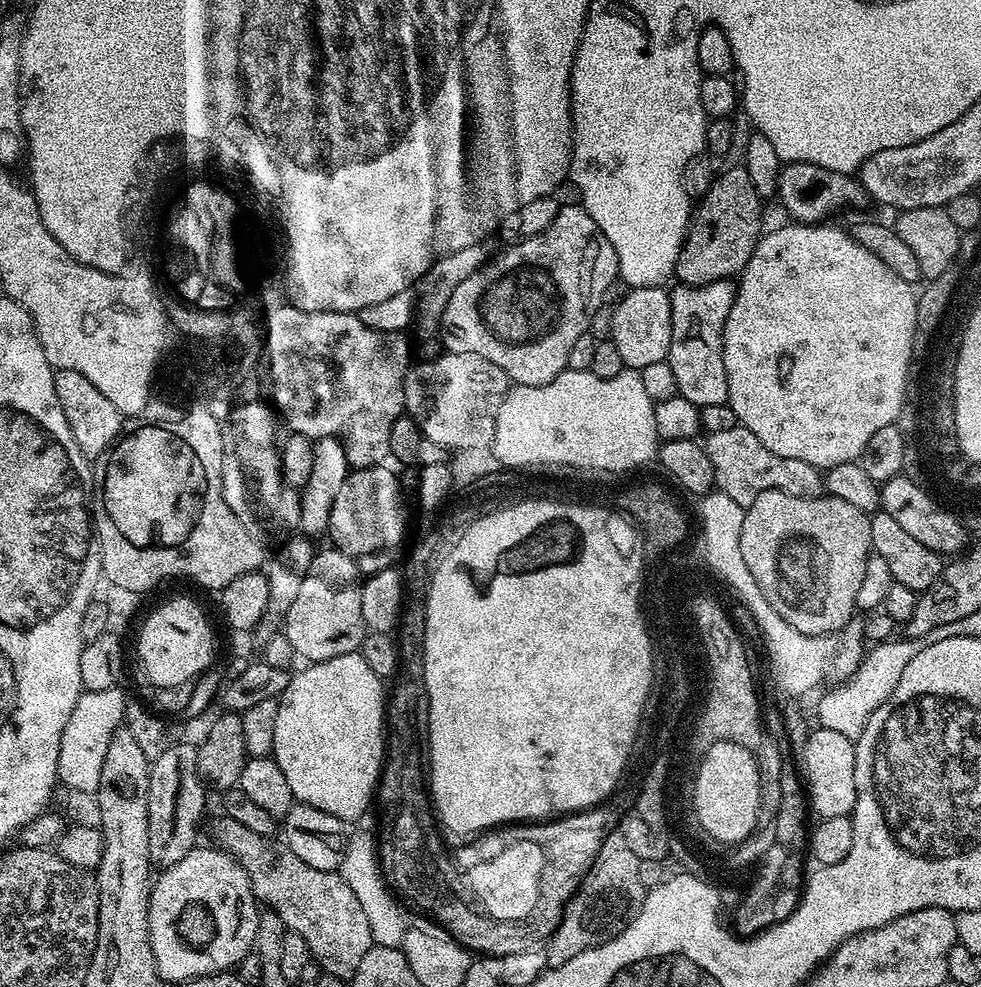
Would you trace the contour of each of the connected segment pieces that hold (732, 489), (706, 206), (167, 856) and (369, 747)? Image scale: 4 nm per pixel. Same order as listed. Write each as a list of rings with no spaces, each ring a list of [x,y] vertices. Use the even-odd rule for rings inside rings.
[[[743,426],[707,433],[706,447],[710,463],[714,466],[716,488],[730,494],[730,498],[734,498],[734,502],[743,508],[748,508],[750,502],[754,502],[754,498],[766,490],[782,490],[795,496],[818,496],[824,492],[821,469],[810,466],[810,462],[801,462],[798,458],[782,458],[782,454],[766,450],[766,446],[758,442],[754,433]]]
[[[742,166],[728,168],[708,188],[704,201],[695,205],[684,245],[677,258],[675,277],[679,283],[706,285],[737,277],[753,256],[764,232],[760,191],[750,182]]]
[[[181,742],[170,746],[161,757],[151,761],[148,769],[148,825],[150,826],[150,858],[157,869],[174,866],[197,847],[196,823],[204,816],[206,785],[198,770],[195,743]]]
[[[359,651],[350,654],[342,654],[338,658],[318,660],[304,666],[300,673],[289,679],[286,690],[278,698],[276,705],[276,717],[274,718],[274,746],[272,747],[272,759],[282,766],[282,774],[290,785],[293,801],[314,806],[314,810],[322,810],[326,814],[334,814],[334,818],[351,822],[363,814],[374,800],[377,783],[380,779],[380,770],[384,766],[384,753],[386,751],[386,684],[370,666],[366,666],[366,658],[360,656]]]

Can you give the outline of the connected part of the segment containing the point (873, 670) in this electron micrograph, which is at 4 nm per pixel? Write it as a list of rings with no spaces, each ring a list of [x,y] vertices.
[[[933,629],[930,633],[918,639],[917,637],[903,638],[894,642],[884,642],[865,653],[863,662],[858,670],[846,681],[833,685],[818,702],[819,725],[826,729],[835,730],[838,734],[855,741],[861,736],[868,716],[874,712],[893,693],[909,662],[918,654],[920,648],[942,642],[945,636],[940,636],[940,630]]]

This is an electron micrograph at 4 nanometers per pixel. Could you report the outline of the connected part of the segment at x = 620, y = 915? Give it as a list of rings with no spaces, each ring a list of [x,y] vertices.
[[[619,830],[609,831],[590,870],[565,905],[560,925],[547,941],[548,968],[562,966],[587,948],[595,948],[613,934],[621,932],[636,917],[638,910],[642,910],[646,895],[646,883],[640,868],[642,862],[638,854],[630,850],[624,835]]]

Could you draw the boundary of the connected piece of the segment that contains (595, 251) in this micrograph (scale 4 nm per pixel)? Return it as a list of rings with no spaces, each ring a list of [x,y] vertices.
[[[576,202],[565,203],[544,232],[507,246],[454,290],[440,319],[438,337],[445,353],[478,354],[500,366],[513,385],[542,386],[554,382],[568,368],[574,342],[591,329],[598,306],[615,285],[612,283],[617,283],[616,254],[598,223]]]

